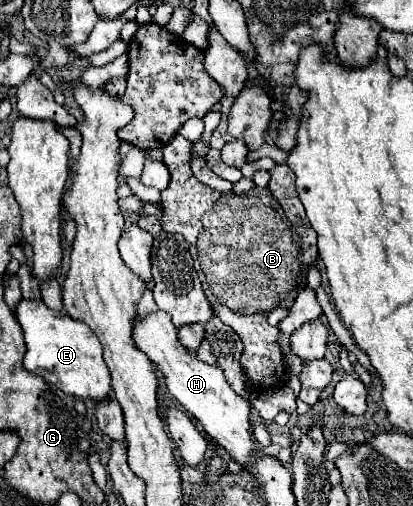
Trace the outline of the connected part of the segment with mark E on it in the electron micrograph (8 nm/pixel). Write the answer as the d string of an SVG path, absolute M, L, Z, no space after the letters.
M22 299L16 309L16 319L24 331L26 339L26 357L24 367L40 375L46 383L58 387L64 393L70 393L80 399L106 401L112 395L112 379L108 367L102 359L102 345L94 337L88 325L72 321L68 313L48 309L42 301Z

